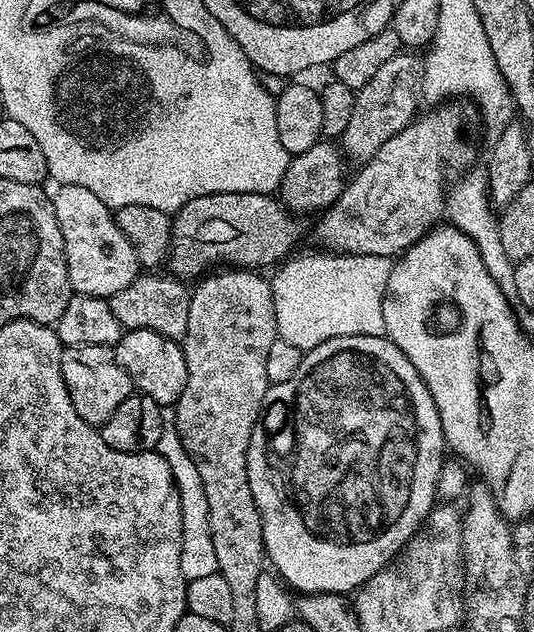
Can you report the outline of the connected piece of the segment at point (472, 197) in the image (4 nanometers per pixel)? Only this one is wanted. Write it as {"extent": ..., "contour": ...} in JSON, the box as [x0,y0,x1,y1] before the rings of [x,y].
{"extent":[444,171,515,297],"contour":[[[470,171],[462,175],[457,185],[448,189],[445,197],[444,215],[452,227],[457,228],[467,238],[475,244],[475,250],[479,252],[479,258],[483,260],[483,266],[487,268],[487,274],[503,290],[507,297],[513,296],[513,287],[515,286],[515,270],[513,269],[515,261],[507,258],[507,253],[503,251],[503,242],[499,242],[499,230],[497,229],[498,219],[493,216],[494,209],[491,207],[489,198],[489,177],[484,171]]]}

